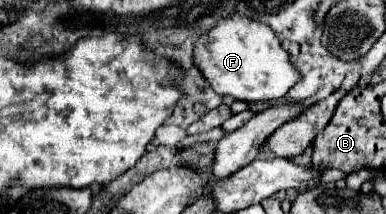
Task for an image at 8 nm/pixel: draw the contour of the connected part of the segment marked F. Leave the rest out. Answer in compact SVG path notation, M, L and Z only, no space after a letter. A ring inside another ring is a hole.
M229 16L227 20L221 20L205 36L205 40L201 38L195 46L195 64L205 72L205 78L217 94L232 96L243 102L279 100L301 80L289 52L283 50L273 30L243 16Z

